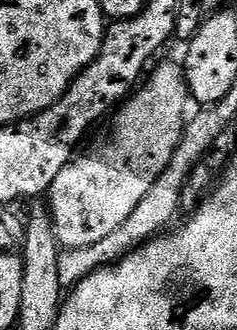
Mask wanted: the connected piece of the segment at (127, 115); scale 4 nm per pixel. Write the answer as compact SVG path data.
M179 62L159 63L151 68L139 90L129 95L111 116L112 132L109 133L108 140L97 151L73 158L72 162L66 165L66 169L62 169L58 177L54 177L51 189L46 192L46 206L52 214L54 237L61 248L76 250L92 246L122 225L137 208L142 197L149 192L154 181L165 172L178 143L182 141L186 120L190 115L190 96L184 68Z

